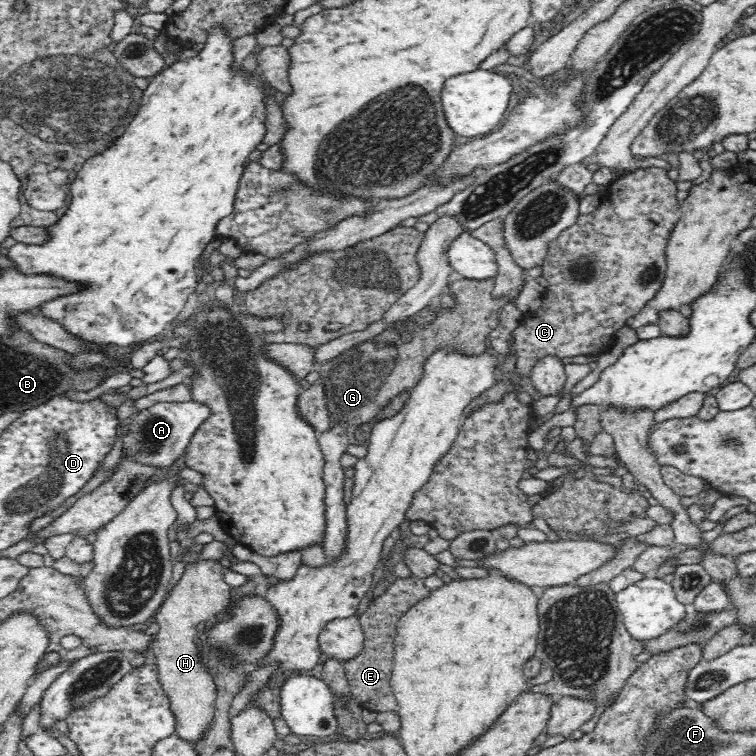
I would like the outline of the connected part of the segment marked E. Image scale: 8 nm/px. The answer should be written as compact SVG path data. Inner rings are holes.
M412 576L411 578L398 578L386 593L378 598L372 599L366 610L358 614L359 623L363 628L364 646L362 652L348 662L343 663L345 678L350 680L351 695L356 698L363 708L378 712L398 712L399 706L396 702L391 688L391 670L393 669L393 647L396 629L399 619L411 607L420 603L422 598L430 595L431 591L424 586L422 579Z

